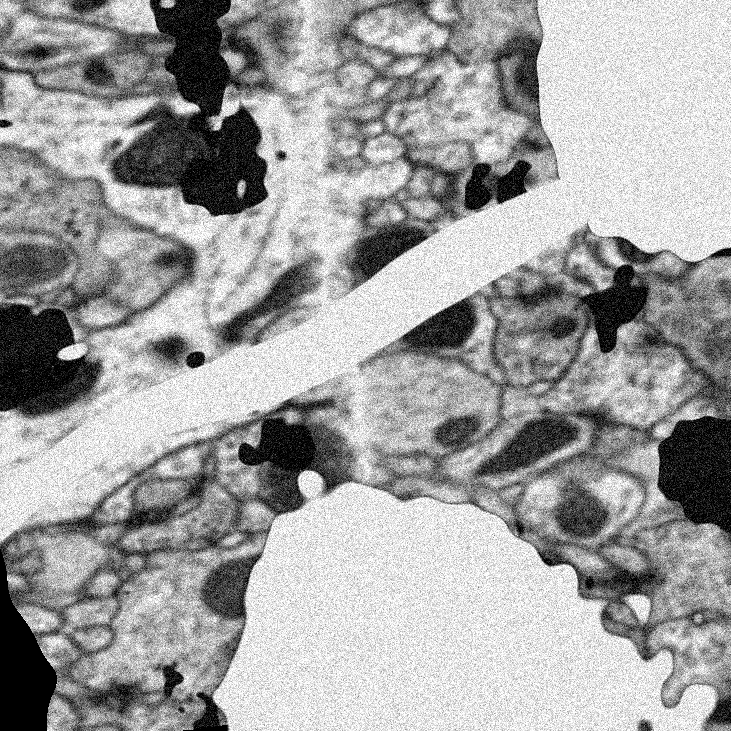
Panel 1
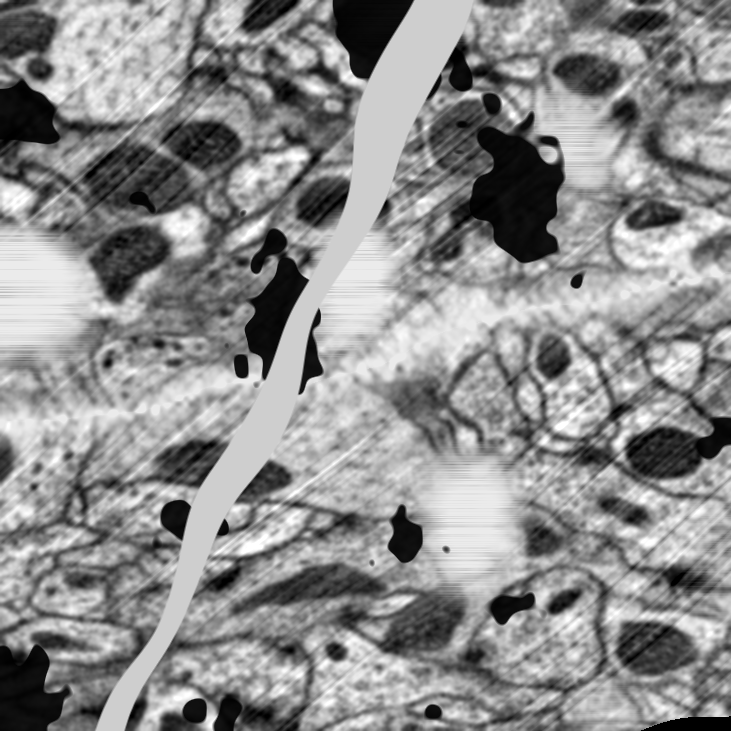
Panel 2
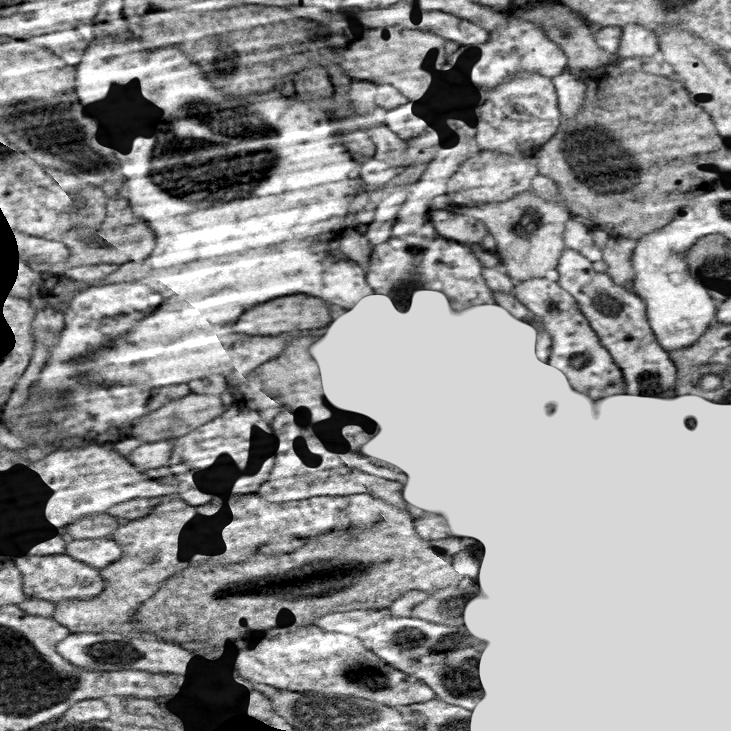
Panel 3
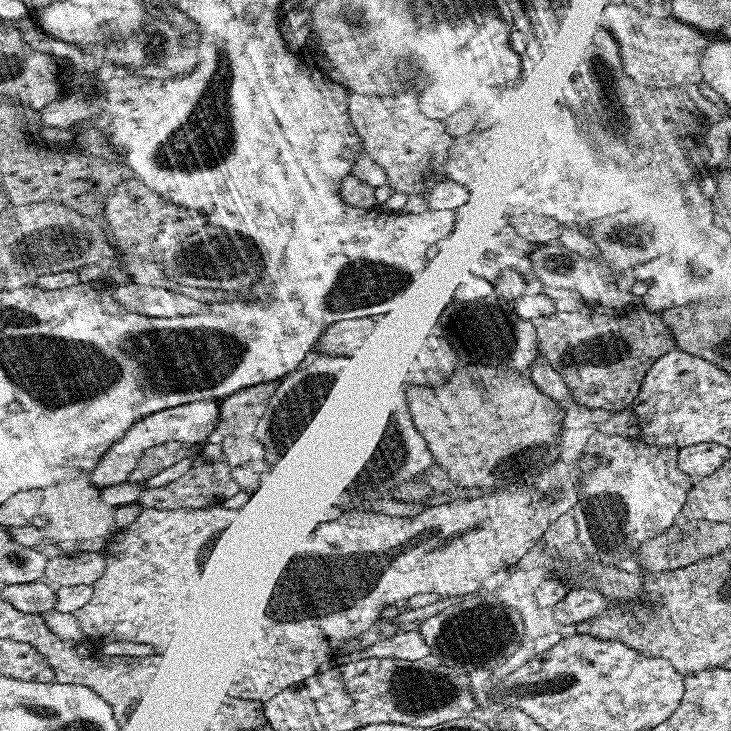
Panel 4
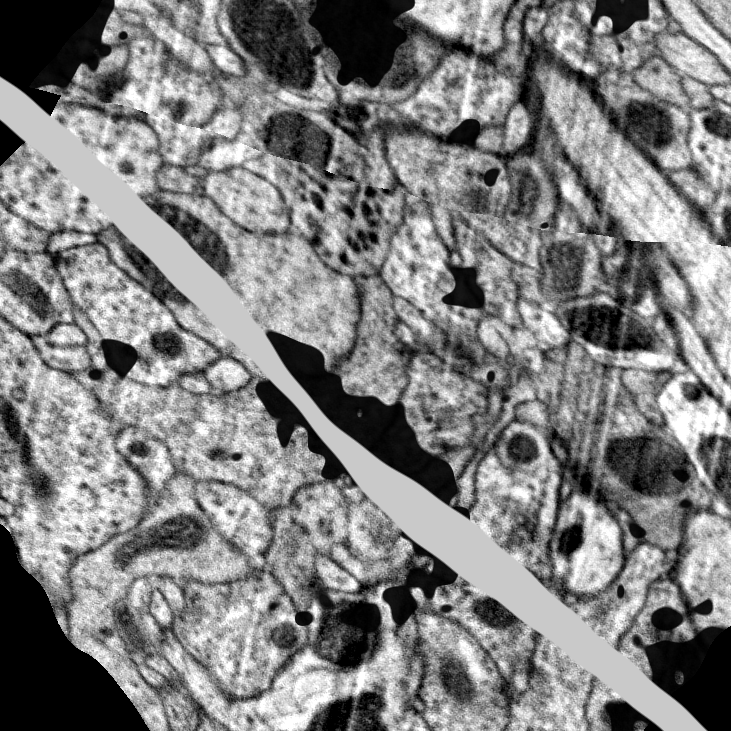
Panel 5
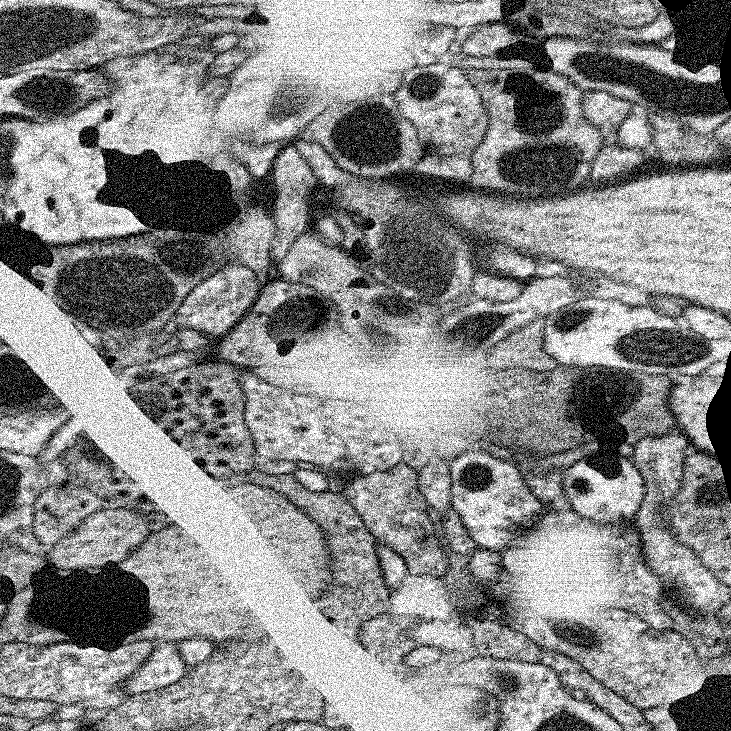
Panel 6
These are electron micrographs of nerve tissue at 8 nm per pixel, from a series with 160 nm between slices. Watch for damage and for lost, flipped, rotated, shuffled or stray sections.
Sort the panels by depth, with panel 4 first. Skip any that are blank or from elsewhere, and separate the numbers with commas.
4, 1, 3, 2, 6, 5

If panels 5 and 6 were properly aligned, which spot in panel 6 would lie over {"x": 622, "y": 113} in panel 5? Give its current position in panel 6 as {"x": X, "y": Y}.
{"x": 343, "y": 144}

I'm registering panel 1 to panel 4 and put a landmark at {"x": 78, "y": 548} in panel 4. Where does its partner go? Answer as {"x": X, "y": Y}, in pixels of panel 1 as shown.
{"x": 86, "y": 594}

